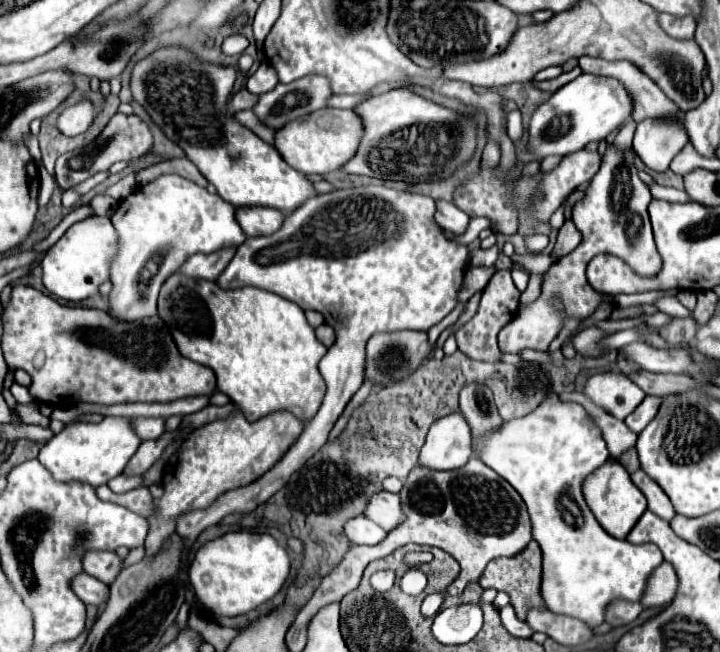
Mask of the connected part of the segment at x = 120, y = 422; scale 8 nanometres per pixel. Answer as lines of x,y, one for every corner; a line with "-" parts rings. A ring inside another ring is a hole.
105,416
101,422
71,422
39,450
39,462
61,482
79,480
93,488
107,484
123,472
129,458
137,452
141,438
133,430
133,420
123,416

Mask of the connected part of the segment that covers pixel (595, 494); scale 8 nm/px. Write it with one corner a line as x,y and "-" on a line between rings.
609,460
603,466
599,466
597,472
589,474
589,478
585,478
583,482
583,494
597,522
601,522
605,532
609,532
615,538
625,538
631,532
631,528
637,524
641,514
647,510
645,496
641,494
641,490
637,490
637,486
633,486
629,474
623,470
619,462

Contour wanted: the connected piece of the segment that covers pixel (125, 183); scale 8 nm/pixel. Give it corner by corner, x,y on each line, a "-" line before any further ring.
129,174
129,176
125,176
125,178
121,178
117,184
113,184
105,194
109,194
109,196
113,196
115,200
121,200
121,196
125,198
125,196
129,196
135,188
135,174

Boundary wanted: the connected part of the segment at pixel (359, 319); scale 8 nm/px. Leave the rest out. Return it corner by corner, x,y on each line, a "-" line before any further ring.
385,186
339,188
309,198
305,206
299,206
285,218
285,226
281,226
277,234
247,238
237,248
237,254
217,280
221,288
241,288
243,284
275,292
303,310
321,312
325,324
335,330
335,342
319,362
319,372
327,384
327,392
321,410
305,424
299,440
267,474
249,486
225,492
207,510
195,510
177,520
177,534
189,542
185,562
201,530
219,524
229,514
245,516
253,512
327,442
327,436
343,414
345,404
363,384
365,344
371,334
391,330
429,330
447,316
445,290
451,292
451,286
439,282
439,292
433,290
433,282
429,282
431,288
423,284
423,252
425,248
431,252
431,244
435,248
435,242
437,252
445,250
445,264
453,264
455,274
453,292
459,294
469,250
465,244
455,240
451,240
451,248
445,248
445,234
435,224
433,214
435,200
429,196

